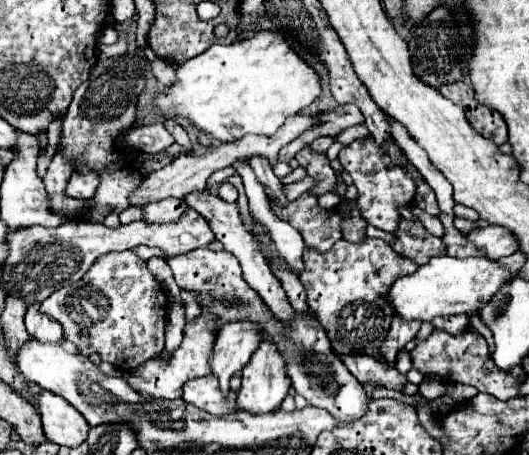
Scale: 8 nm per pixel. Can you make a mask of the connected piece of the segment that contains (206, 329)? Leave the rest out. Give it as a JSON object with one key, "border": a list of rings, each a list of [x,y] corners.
{"border":[[[202,311],[194,321],[186,323],[184,339],[182,339],[178,349],[174,349],[168,357],[158,355],[156,359],[148,359],[136,371],[128,373],[126,381],[146,401],[152,401],[152,399],[180,399],[182,397],[182,387],[186,385],[186,381],[210,375],[210,357],[212,357],[214,341],[216,341],[216,319],[210,313]]]}

